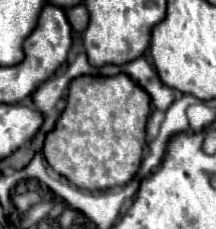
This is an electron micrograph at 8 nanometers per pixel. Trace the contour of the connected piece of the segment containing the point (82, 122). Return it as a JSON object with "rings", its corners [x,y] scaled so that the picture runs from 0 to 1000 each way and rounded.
{"rings":[[[583,323],[546,332],[370,332],[324,358],[315,428],[306,428],[306,480],[287,489],[269,541],[250,568],[213,585],[204,611],[204,681],[222,716],[296,777],[315,777],[333,803],[389,830],[491,830],[491,821],[546,821],[593,803],[657,707],[657,646],[667,646],[667,568],[676,524],[694,498],[694,428],[685,410]]]}

